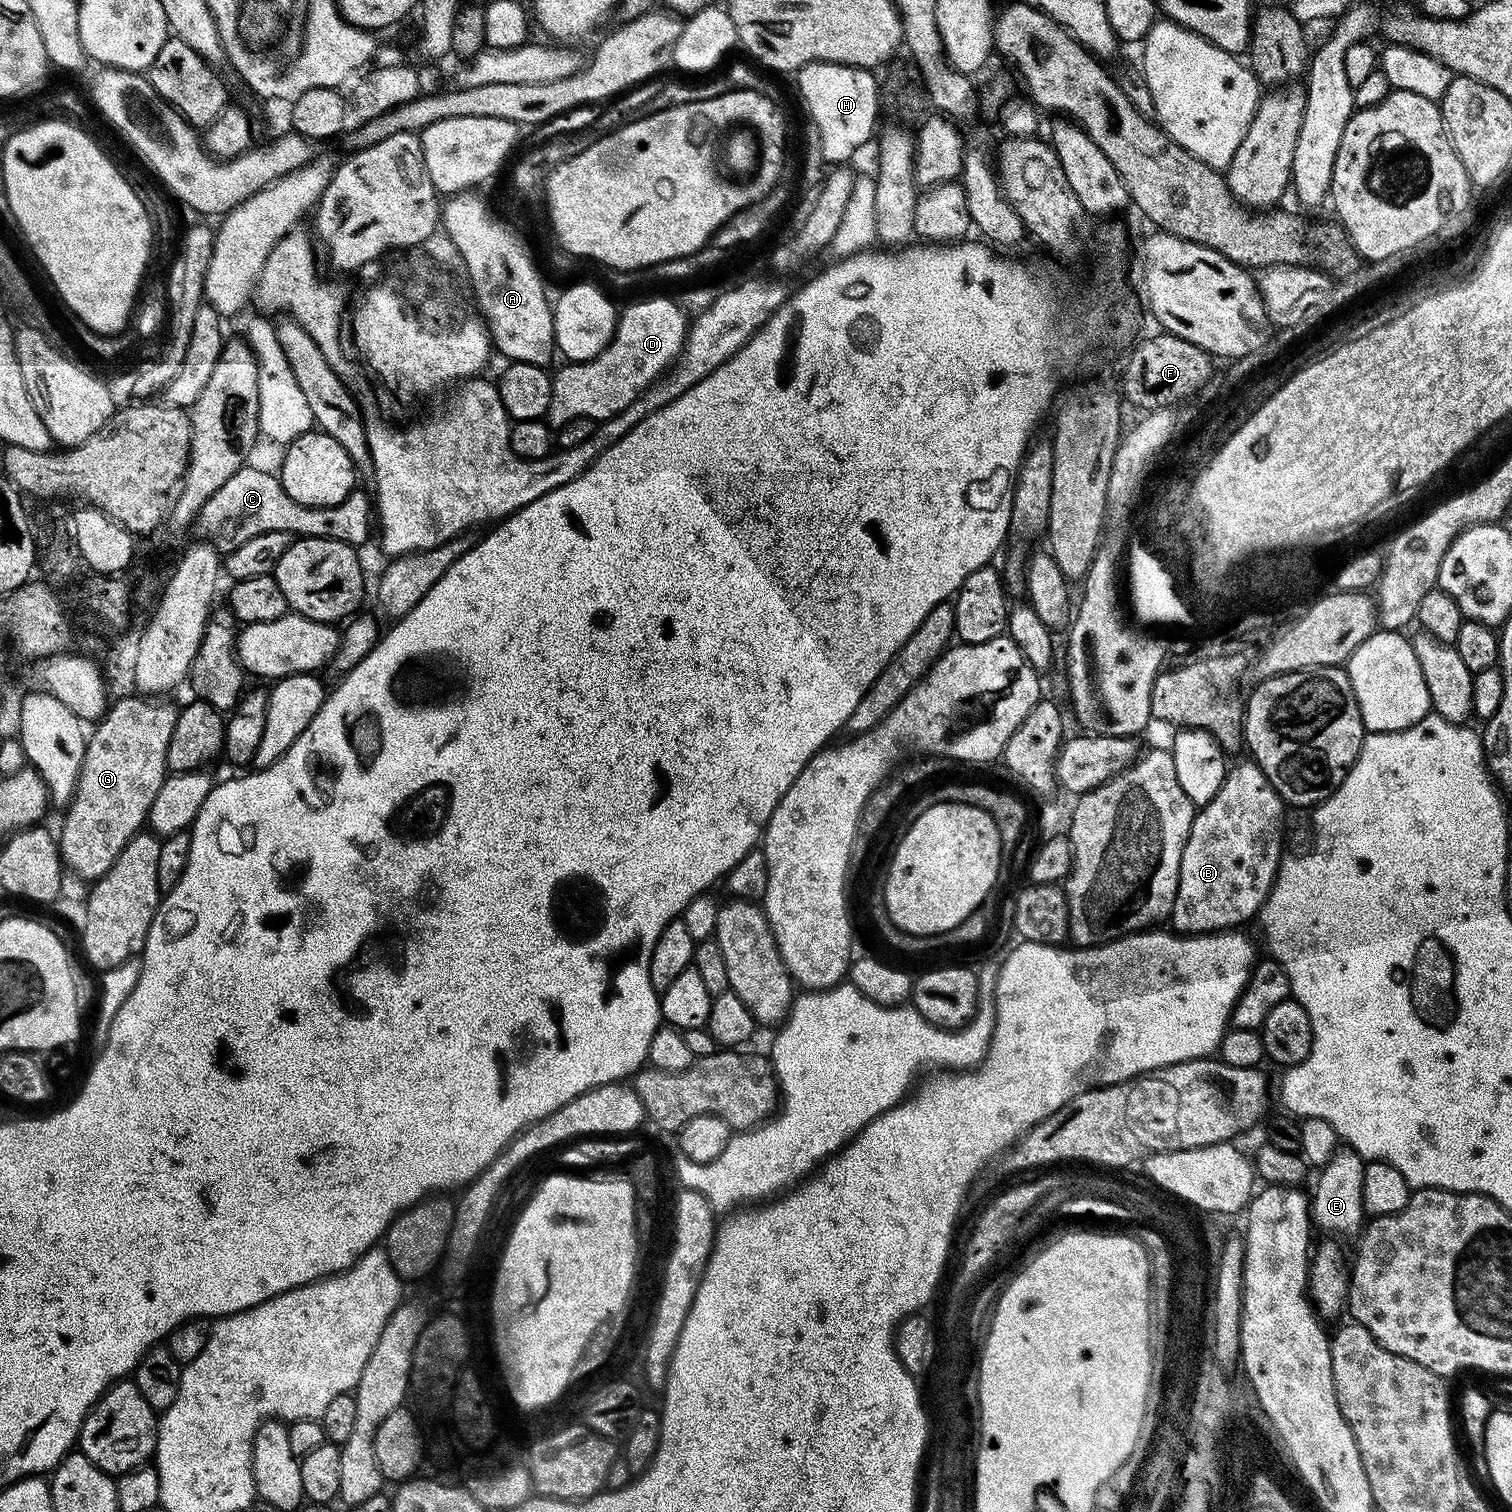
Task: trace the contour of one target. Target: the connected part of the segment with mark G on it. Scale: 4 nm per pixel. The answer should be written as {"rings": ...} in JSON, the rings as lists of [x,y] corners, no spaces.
{"rings":[[[131,694],[132,696],[124,696],[121,700],[113,699],[110,707],[104,713],[102,719],[95,725],[96,728],[91,729],[90,735],[87,737],[84,745],[84,761],[80,767],[80,777],[76,779],[76,792],[66,805],[68,813],[64,816],[64,825],[58,831],[58,843],[60,845],[60,859],[66,865],[67,871],[73,877],[79,878],[84,882],[95,882],[102,878],[102,874],[106,874],[106,870],[110,870],[110,866],[114,866],[114,862],[118,858],[118,854],[122,854],[122,850],[126,846],[126,842],[130,842],[130,838],[134,838],[136,833],[145,827],[148,811],[150,806],[154,806],[154,798],[158,798],[158,790],[162,790],[162,782],[168,772],[168,763],[166,762],[166,746],[170,746],[170,734],[174,734],[174,722],[176,721],[177,705],[172,705],[168,698],[149,698],[143,694]]]}

